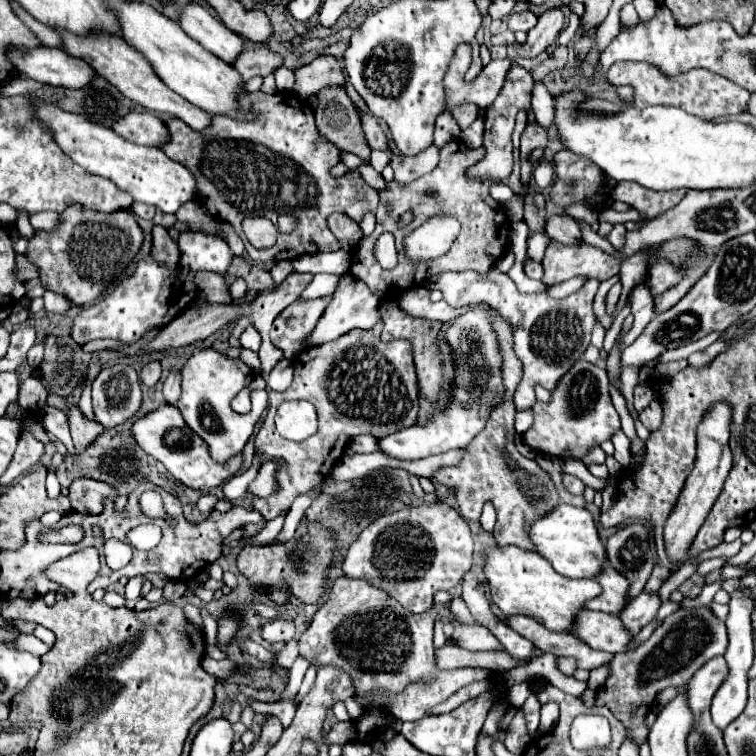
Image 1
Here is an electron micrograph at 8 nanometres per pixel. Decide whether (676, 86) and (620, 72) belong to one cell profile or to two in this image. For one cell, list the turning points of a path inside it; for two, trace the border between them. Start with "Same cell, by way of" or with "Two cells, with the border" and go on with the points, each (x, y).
Same cell, by way of (647, 75)

